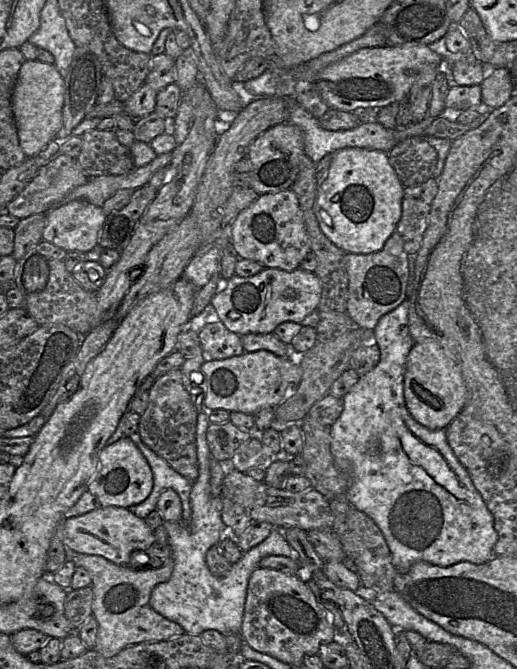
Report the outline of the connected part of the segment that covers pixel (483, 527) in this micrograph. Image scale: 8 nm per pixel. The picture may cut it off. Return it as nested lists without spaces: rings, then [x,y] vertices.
[[[409,273],[407,298],[394,310],[383,315],[373,329],[373,342],[380,349],[378,364],[368,373],[359,377],[356,384],[343,397],[343,410],[339,418],[330,428],[331,452],[334,458],[347,459],[351,464],[351,481],[345,493],[347,500],[358,510],[366,513],[382,531],[386,543],[391,551],[392,563],[400,573],[405,573],[419,561],[425,561],[436,566],[447,567],[459,562],[484,564],[493,556],[493,548],[497,542],[498,534],[494,528],[494,517],[487,508],[482,496],[475,488],[466,468],[460,463],[447,441],[444,429],[431,430],[418,423],[410,414],[404,399],[404,377],[408,355],[415,343],[409,332],[409,299],[414,289],[414,274]]]

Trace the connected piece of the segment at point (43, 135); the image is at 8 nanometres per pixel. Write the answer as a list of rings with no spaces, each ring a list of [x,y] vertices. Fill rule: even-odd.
[[[38,59],[22,63],[11,95],[11,107],[19,144],[27,158],[37,156],[60,129],[64,91],[64,79],[54,64]]]

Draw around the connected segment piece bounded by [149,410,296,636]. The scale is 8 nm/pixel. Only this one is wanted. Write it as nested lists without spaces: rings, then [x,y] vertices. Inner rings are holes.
[[[208,411],[198,412],[196,443],[199,476],[192,484],[190,493],[191,520],[188,524],[173,521],[164,521],[162,524],[168,535],[174,569],[167,582],[158,584],[152,590],[149,605],[168,620],[179,624],[185,633],[200,635],[205,630],[213,629],[227,636],[241,634],[248,581],[253,571],[260,567],[261,559],[273,555],[296,558],[296,553],[287,542],[284,531],[273,528],[264,541],[244,552],[224,576],[217,577],[210,572],[206,553],[221,538],[231,535],[231,529],[221,517],[223,497],[211,494],[210,463],[213,457],[206,438],[209,424]]]

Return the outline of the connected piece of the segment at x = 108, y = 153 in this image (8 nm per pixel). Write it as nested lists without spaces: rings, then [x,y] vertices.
[[[92,129],[86,131],[82,138],[82,147],[77,161],[88,177],[122,175],[135,168],[129,147],[123,146],[116,138],[115,130]]]

